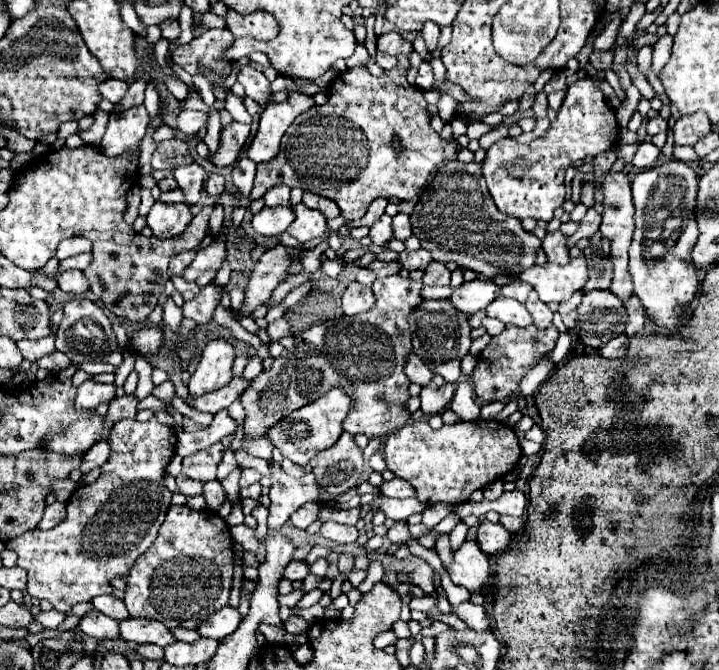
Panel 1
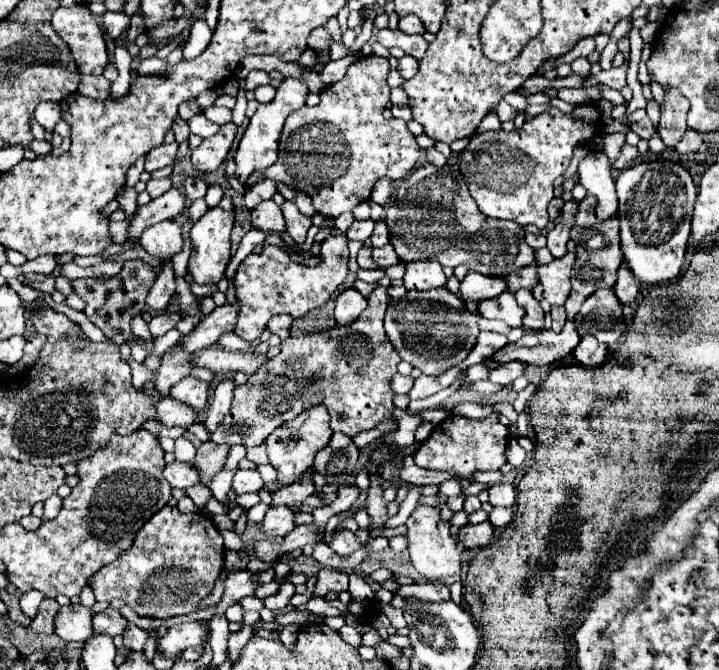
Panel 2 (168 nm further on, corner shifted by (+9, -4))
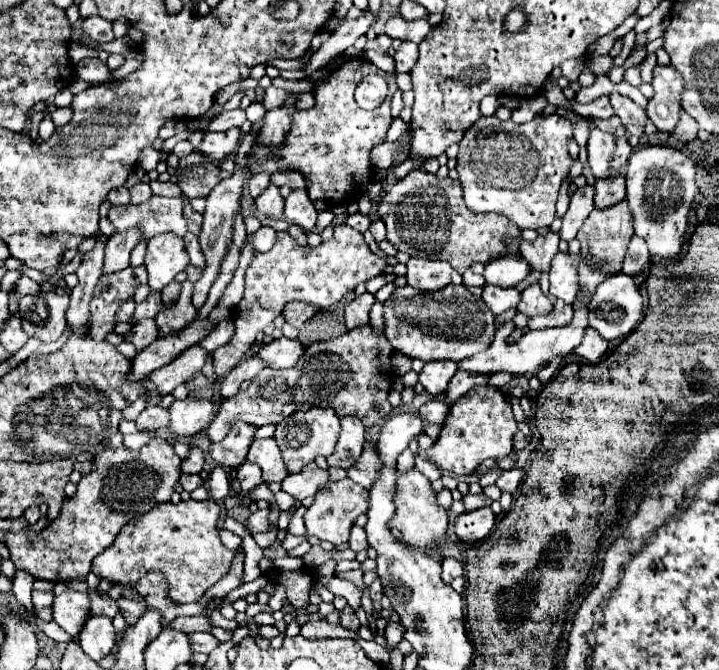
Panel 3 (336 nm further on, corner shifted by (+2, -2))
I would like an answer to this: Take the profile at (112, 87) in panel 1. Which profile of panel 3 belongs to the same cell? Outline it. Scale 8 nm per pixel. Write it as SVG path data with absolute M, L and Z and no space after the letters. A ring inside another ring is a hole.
M81 59L77 63L77 75L91 83L91 85L99 85L99 83L107 83L109 81L109 67L101 61L101 59Z

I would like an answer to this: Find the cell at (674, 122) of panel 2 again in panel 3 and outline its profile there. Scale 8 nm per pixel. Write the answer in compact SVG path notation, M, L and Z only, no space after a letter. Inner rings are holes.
M655 67L653 69L653 81L651 81L655 93L649 99L647 115L655 123L655 127L663 133L671 133L679 121L681 113L681 91L683 91L683 79L681 75L671 67Z

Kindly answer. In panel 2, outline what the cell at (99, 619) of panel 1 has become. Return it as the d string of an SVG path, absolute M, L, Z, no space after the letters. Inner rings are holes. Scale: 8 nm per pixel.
M68 605L60 607L56 615L56 635L62 637L64 641L80 641L86 643L92 635L94 629L90 625L94 617L94 611L90 611L84 605Z

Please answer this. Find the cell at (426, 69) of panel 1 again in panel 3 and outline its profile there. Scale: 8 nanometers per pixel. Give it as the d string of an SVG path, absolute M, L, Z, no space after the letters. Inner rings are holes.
M403 41L403 45L395 51L395 71L409 73L417 63L417 45L411 41Z

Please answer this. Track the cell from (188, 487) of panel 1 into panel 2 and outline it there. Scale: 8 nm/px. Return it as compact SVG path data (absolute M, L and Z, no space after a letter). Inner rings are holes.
M174 461L172 465L166 465L164 477L176 489L188 489L190 485L200 483L198 473L188 463L180 463L180 461Z

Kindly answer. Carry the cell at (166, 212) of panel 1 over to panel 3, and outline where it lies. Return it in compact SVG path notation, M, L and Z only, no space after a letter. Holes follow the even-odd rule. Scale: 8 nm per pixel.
M171 233L155 235L153 239L149 239L145 253L145 267L147 267L147 283L151 289L161 291L187 265L189 255L183 247L183 239Z

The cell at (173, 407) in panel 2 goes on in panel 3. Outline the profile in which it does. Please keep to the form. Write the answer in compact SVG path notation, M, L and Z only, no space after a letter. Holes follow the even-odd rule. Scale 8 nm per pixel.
M159 405L147 407L139 417L137 417L137 429L139 431L157 431L161 427L169 425L169 409L163 409Z

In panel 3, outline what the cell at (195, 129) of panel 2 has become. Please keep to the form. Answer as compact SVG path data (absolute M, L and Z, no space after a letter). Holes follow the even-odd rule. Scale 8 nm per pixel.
M235 109L235 111L223 111L219 113L211 123L207 131L227 131L231 127L241 127L247 121L247 115L243 109Z

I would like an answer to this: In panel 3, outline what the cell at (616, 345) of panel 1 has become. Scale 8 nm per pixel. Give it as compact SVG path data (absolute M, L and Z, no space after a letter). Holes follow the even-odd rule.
M591 327L585 329L585 339L581 341L581 345L577 345L575 355L579 355L581 359L585 359L587 363L599 363L601 359L607 357L609 351L609 343Z

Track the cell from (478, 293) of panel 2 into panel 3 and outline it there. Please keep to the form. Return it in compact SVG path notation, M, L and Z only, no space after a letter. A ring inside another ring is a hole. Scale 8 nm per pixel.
M505 255L501 259L491 261L485 267L485 281L499 287L515 287L529 275L531 267L521 259L521 255Z

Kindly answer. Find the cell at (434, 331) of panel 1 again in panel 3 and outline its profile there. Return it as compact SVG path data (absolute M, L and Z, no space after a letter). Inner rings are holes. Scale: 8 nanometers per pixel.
M447 285L439 291L417 291L413 287L395 289L383 303L385 337L393 349L421 361L461 361L473 353L485 351L495 335L495 315L463 285Z

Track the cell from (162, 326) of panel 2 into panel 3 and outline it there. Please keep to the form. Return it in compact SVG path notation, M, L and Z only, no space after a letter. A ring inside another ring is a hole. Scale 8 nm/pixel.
M145 319L137 325L131 327L131 331L125 335L125 341L133 343L137 347L137 351L145 349L149 343L153 343L157 339L157 325L153 319Z

